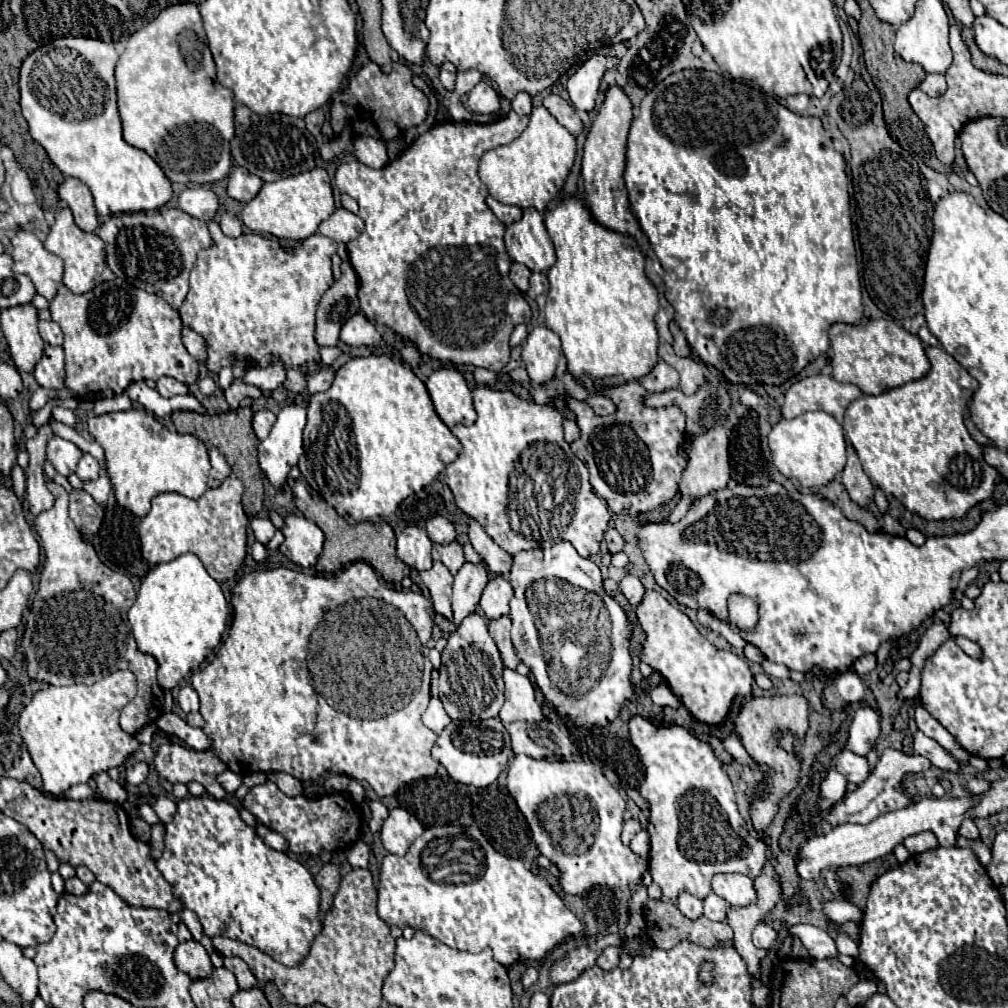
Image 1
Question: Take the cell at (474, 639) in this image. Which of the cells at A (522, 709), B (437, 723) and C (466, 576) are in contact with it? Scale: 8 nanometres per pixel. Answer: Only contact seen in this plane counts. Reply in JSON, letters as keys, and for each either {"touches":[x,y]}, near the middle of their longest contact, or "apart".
{"A":{"touches":[503,692]},"B":{"touches":[447,713]},"C":{"touches":[465,617]}}

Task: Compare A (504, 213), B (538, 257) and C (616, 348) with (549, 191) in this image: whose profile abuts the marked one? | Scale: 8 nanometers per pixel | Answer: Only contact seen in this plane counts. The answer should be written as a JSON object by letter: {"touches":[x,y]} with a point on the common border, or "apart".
{"A":{"touches":[505,204]},"B":{"touches":[534,208]},"C":{"touches":[549,207]}}

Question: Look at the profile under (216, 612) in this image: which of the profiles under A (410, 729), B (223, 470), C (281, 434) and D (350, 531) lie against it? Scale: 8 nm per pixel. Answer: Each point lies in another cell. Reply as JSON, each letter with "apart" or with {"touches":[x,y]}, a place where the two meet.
{"A":{"touches":[208,658]},"B":"apart","C":"apart","D":"apart"}

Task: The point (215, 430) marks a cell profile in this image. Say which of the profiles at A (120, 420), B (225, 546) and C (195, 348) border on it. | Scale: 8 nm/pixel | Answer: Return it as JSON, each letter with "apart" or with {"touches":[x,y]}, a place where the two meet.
{"A":{"touches":[191,434]},"B":{"touches":[242,494]},"C":"apart"}

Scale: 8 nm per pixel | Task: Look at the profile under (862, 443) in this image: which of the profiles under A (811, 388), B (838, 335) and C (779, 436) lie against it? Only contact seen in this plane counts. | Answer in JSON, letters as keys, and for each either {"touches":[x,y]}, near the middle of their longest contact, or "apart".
{"A":{"touches":[848,406]},"B":{"touches":[906,382]},"C":{"touches":[844,433]}}

